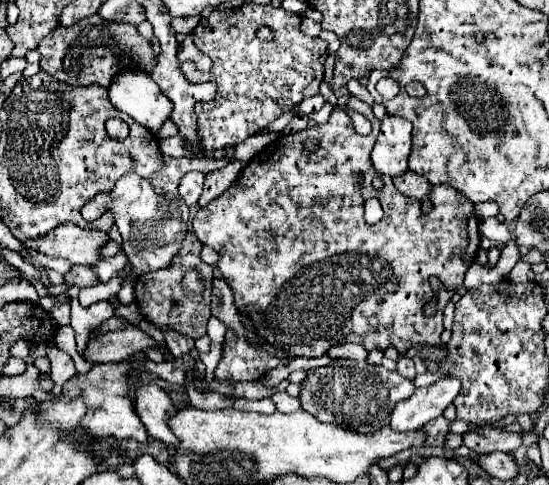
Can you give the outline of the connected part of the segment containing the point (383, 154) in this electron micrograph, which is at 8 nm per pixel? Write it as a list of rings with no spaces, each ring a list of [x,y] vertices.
[[[384,116],[376,146],[372,150],[372,162],[376,172],[384,176],[400,176],[408,170],[408,156],[412,152],[412,124],[404,118]]]

